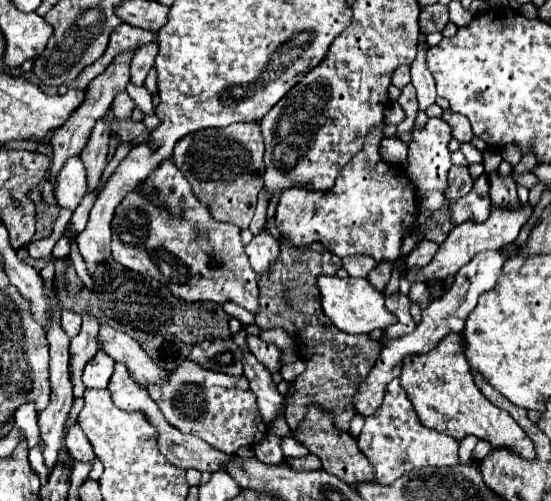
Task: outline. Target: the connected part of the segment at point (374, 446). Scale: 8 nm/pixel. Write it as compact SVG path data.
M399 380L389 382L383 404L377 408L377 414L373 414L373 418L365 418L357 444L359 444L359 450L371 462L375 470L375 480L381 484L395 482L397 478L401 478L413 468L459 464L457 462L457 450L459 450L457 440L419 424L419 418L415 416L415 410L405 390L401 388Z

